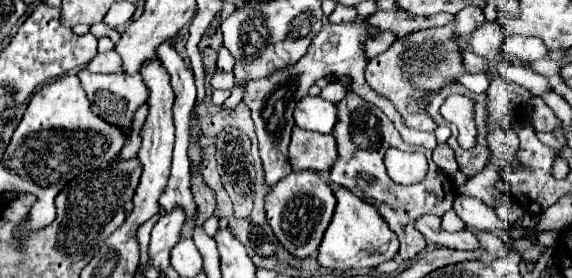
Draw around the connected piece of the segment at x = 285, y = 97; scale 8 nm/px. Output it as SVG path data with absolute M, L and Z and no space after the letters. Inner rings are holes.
M357 17L355 23L327 23L321 27L321 31L315 35L309 51L291 67L277 71L265 79L257 79L257 81L249 81L243 87L243 103L251 109L253 113L253 121L255 121L255 131L257 131L257 139L259 139L259 155L263 159L263 169L265 169L265 179L267 183L273 187L279 179L287 177L291 173L291 165L287 159L287 147L289 147L289 139L291 139L291 131L295 127L293 123L293 109L295 105L307 95L309 87L325 77L325 75L349 75L353 79L351 89L363 97L367 103L377 105L397 127L397 131L401 133L403 141L411 143L411 145L421 145L427 149L435 149L435 133L427 133L427 131L417 131L417 129L409 129L405 127L405 121L401 119L401 113L395 111L393 103L389 103L389 99L373 93L373 89L365 83L363 79L363 71L367 67L367 57L363 55L363 43L377 35L379 31L375 27L371 27L367 23L365 17Z

